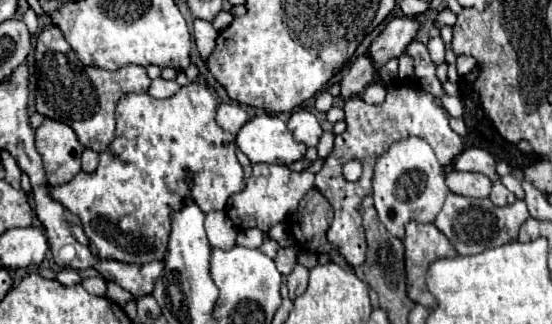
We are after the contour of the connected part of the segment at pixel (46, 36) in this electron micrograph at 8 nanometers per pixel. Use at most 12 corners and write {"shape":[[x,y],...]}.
{"shape":[[57,26],[37,36],[39,114],[85,148],[115,138],[115,104],[143,66],[85,66]]}

